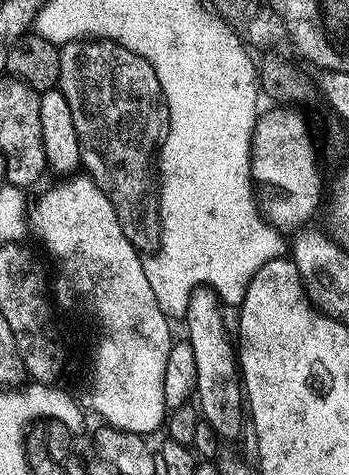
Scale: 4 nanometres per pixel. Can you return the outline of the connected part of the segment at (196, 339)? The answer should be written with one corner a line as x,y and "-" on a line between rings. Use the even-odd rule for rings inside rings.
199,288
190,295
189,309
183,318
183,325
187,327
185,335
195,358
196,385
195,401
202,420
207,422
220,439
238,440
242,436
242,429
245,425
245,395
242,390
242,382
238,374
237,355
234,344
231,343
225,331
225,323
221,315
221,308
218,296
210,288

